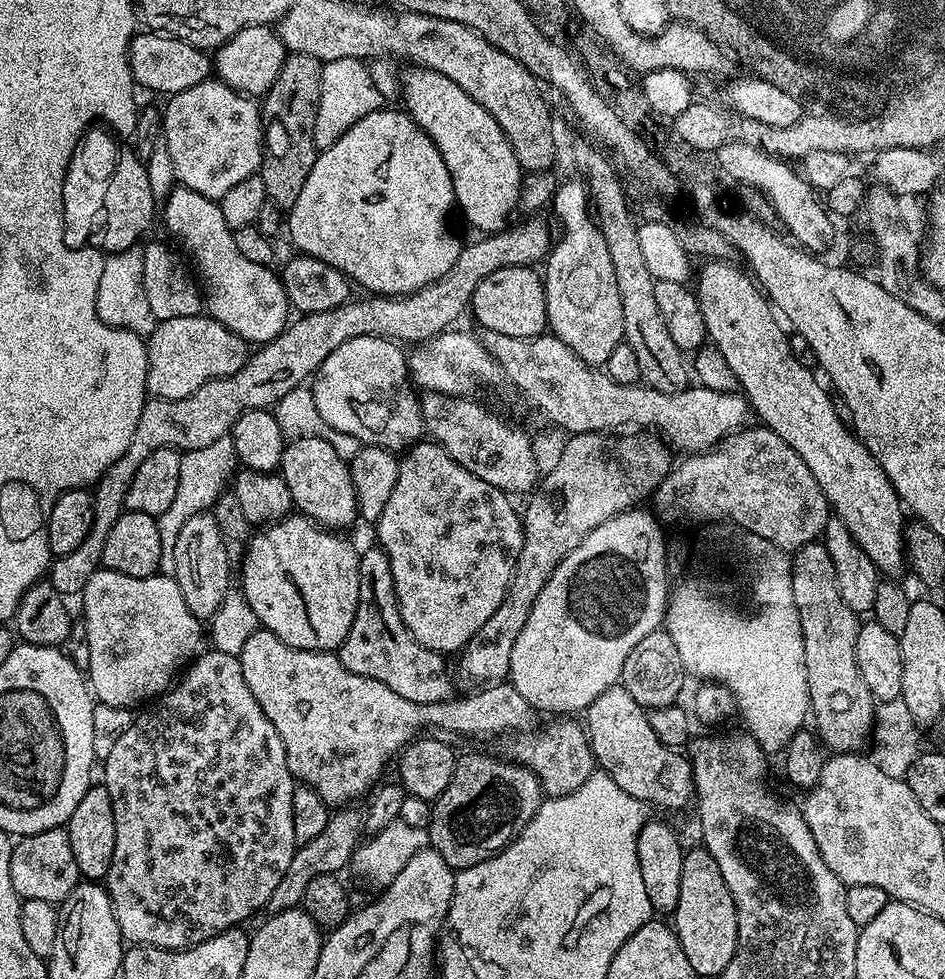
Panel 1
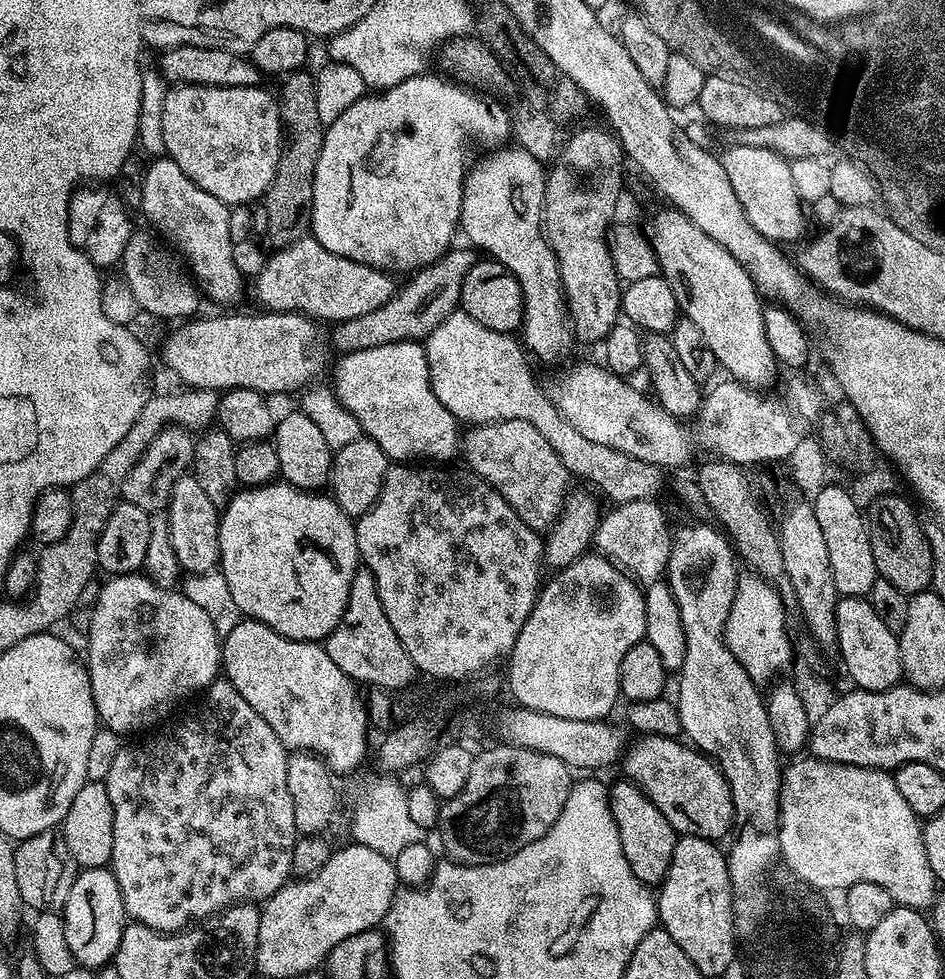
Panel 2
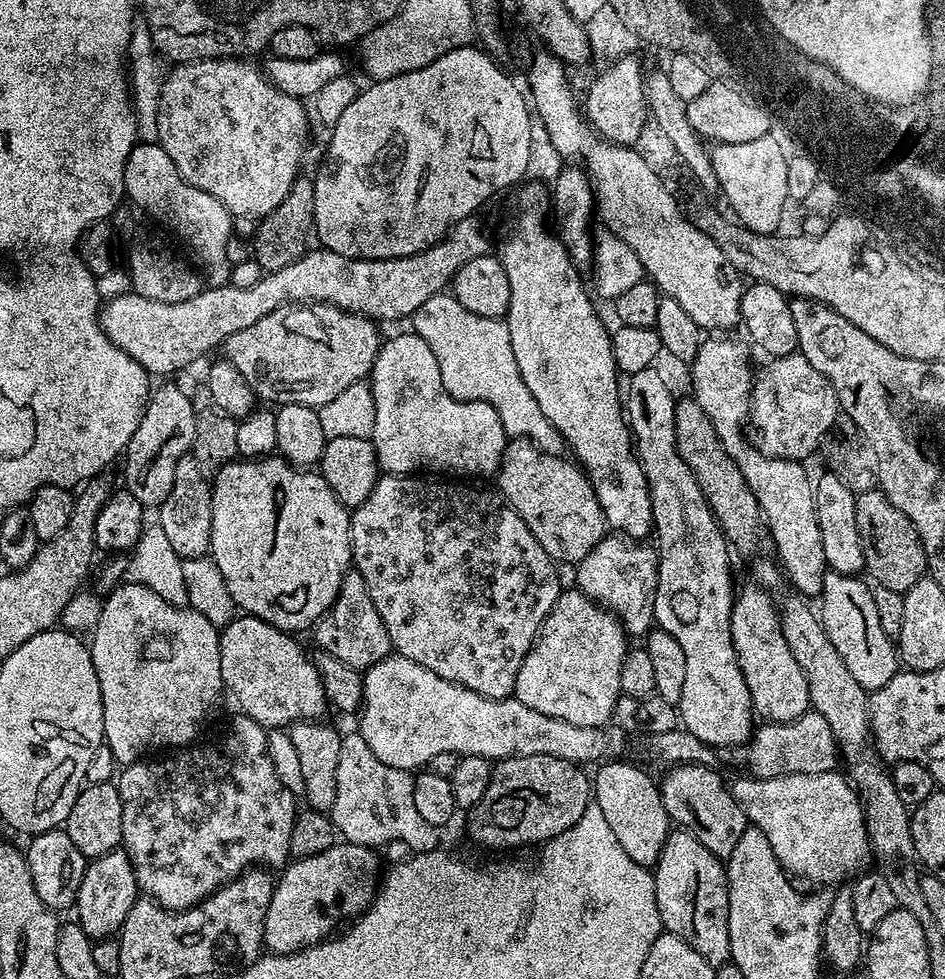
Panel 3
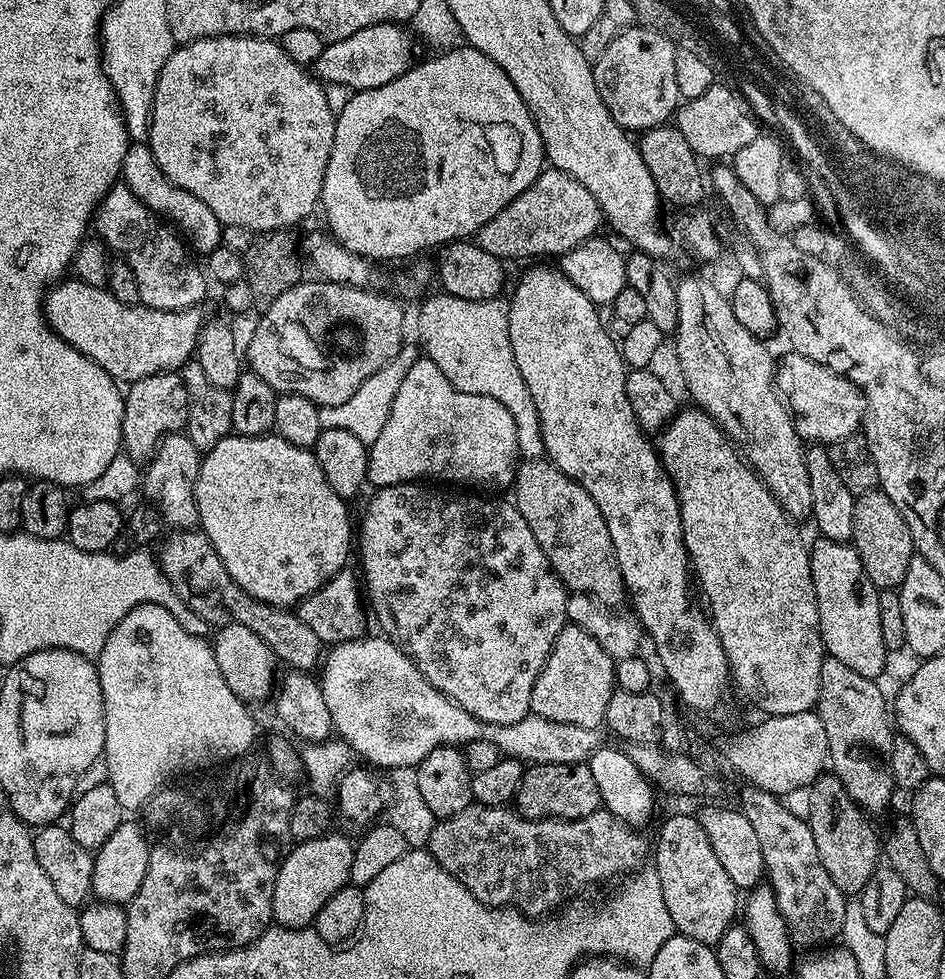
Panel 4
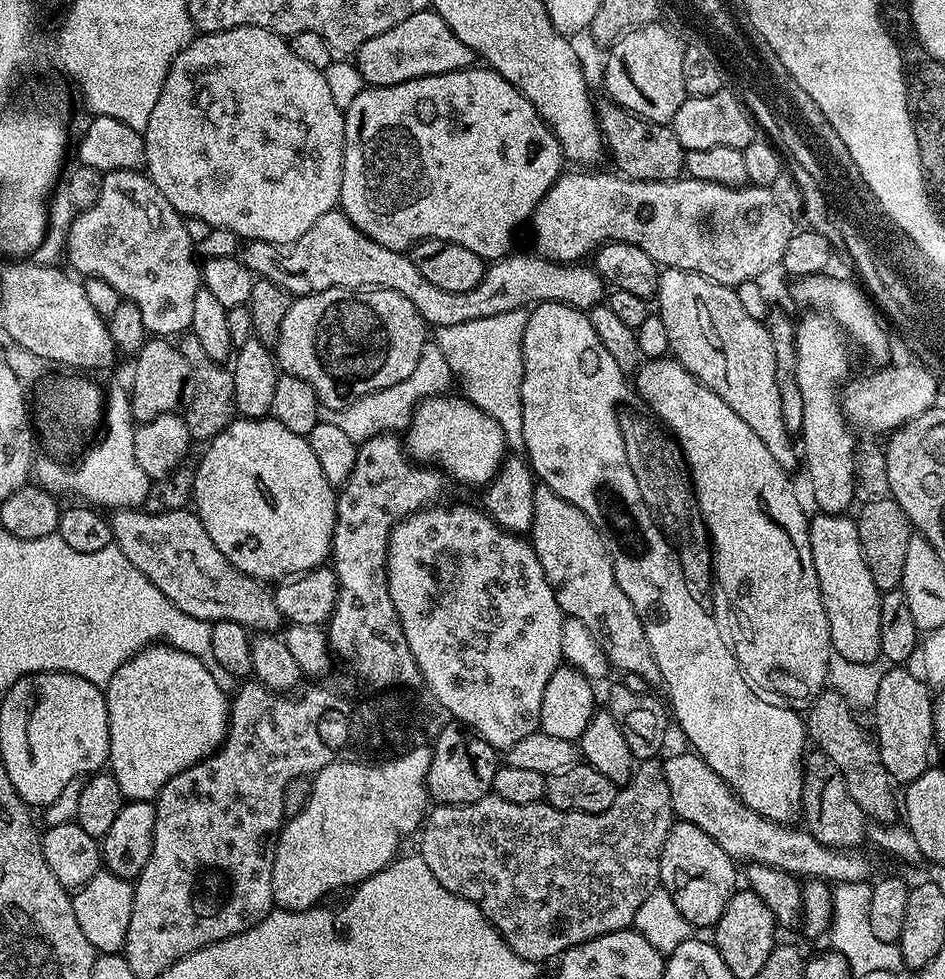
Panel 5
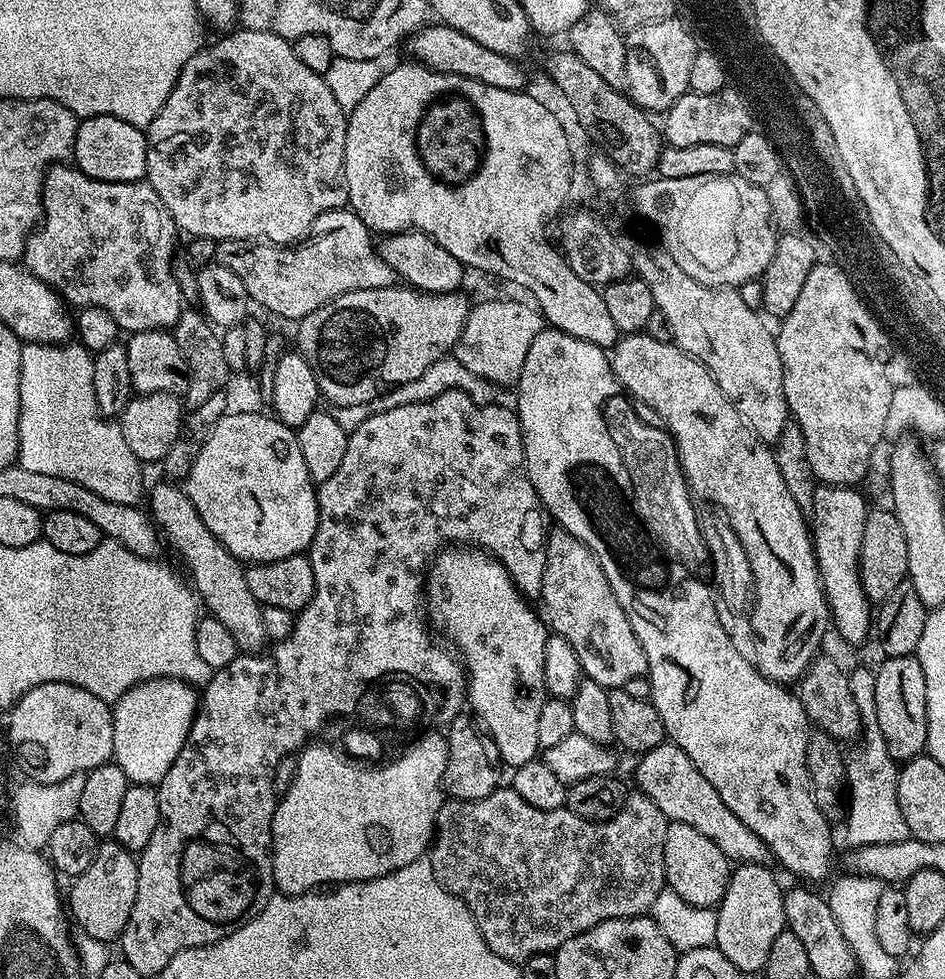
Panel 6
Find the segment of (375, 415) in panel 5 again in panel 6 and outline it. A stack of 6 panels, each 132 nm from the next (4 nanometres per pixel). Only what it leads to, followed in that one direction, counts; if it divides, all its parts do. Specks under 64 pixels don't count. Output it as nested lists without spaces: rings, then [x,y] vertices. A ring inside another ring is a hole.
[[[449,354],[438,362],[434,362],[434,366],[430,366],[430,370],[426,370],[426,374],[421,374],[419,378],[414,378],[414,382],[397,384],[395,388],[385,391],[377,396],[375,400],[371,400],[369,404],[342,406],[341,408],[333,407],[331,414],[338,422],[338,426],[342,426],[342,430],[346,430],[349,433],[358,426],[362,426],[362,422],[366,422],[366,418],[370,418],[375,412],[381,412],[394,406],[406,406],[414,402],[433,400],[438,398],[438,394],[446,394],[450,390],[458,390],[462,394],[466,394],[478,406],[490,406],[491,404],[508,406],[514,400],[513,393],[507,387],[478,378],[478,374],[474,374],[471,370],[466,370],[466,366],[462,366],[462,362],[458,362],[455,355]]]

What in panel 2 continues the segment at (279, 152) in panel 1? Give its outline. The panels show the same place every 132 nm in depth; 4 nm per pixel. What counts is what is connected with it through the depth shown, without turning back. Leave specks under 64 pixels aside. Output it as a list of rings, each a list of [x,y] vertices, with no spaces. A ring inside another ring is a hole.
[[[308,70],[289,72],[278,91],[280,123],[286,139],[280,149],[280,161],[267,192],[262,197],[267,225],[263,239],[279,250],[309,235],[312,222],[312,195],[314,194],[314,170],[318,166],[318,154],[322,154],[326,125],[318,118],[316,77]]]

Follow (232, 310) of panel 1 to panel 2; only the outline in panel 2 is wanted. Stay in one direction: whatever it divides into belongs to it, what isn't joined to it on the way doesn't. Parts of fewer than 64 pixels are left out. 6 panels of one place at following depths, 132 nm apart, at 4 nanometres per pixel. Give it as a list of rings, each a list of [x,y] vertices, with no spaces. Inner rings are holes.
[[[156,158],[149,164],[152,165],[145,170],[144,181],[140,184],[140,208],[144,211],[145,218],[183,257],[192,279],[207,299],[209,296],[220,304],[238,299],[246,284],[246,277],[232,261],[233,242],[228,229],[229,205],[214,198],[214,194],[206,194],[206,190],[194,186],[194,182],[190,182],[190,178],[182,174],[178,162]]]

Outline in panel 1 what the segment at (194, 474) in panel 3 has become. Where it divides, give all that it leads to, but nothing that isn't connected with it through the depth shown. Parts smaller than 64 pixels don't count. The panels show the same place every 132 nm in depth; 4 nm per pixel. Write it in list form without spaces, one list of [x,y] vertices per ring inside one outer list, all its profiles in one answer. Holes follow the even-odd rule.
[[[211,511],[194,514],[186,522],[186,526],[182,526],[178,542],[174,542],[174,570],[174,579],[182,590],[182,598],[186,598],[186,606],[190,606],[190,614],[194,614],[202,622],[210,621],[230,591],[228,583],[231,580],[233,583],[234,580],[234,568],[226,554],[226,546],[222,546],[222,534],[218,534],[218,522],[214,522]]]

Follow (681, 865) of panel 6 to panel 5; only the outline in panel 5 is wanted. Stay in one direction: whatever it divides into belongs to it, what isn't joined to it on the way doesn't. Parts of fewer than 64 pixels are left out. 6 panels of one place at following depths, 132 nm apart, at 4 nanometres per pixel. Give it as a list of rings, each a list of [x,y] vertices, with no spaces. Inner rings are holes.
[[[677,819],[666,834],[660,859],[660,883],[693,929],[711,929],[722,918],[730,898],[738,891],[736,868],[737,861],[728,856],[714,838],[690,822]]]

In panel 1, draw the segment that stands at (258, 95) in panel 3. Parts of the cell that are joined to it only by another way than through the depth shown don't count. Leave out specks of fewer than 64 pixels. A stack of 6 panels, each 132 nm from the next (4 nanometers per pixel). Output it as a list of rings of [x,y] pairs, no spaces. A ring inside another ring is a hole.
[[[209,78],[198,86],[190,86],[190,90],[167,97],[166,103],[162,143],[169,148],[177,185],[219,202],[226,190],[259,173],[265,157],[264,118],[261,105],[253,97],[234,91],[219,78]]]

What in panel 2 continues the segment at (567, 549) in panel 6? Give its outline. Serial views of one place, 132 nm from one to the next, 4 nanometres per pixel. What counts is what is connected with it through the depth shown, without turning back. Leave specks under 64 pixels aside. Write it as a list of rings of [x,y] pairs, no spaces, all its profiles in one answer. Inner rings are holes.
[[[503,420],[469,427],[462,436],[462,456],[468,459],[467,467],[471,471],[510,502],[526,526],[544,534],[556,523],[564,501],[570,496],[570,474],[566,466],[562,466],[562,458],[550,450],[550,442],[546,442],[530,422]]]

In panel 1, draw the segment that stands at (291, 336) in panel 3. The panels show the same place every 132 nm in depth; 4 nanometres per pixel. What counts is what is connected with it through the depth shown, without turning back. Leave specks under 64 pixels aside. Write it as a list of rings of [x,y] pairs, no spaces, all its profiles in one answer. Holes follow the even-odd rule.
[[[207,314],[190,318],[170,318],[159,321],[147,337],[147,395],[158,400],[181,400],[206,382],[242,370],[250,355],[249,341],[234,334],[222,322]]]

